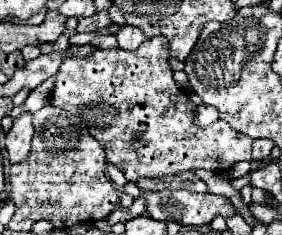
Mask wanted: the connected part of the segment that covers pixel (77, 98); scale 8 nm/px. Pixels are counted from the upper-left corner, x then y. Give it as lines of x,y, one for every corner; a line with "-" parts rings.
164,37
146,39
136,51
94,49
84,59
66,59
56,73
56,89
52,105
76,115
98,139
106,151
108,163
116,165
126,181
142,177
166,177
182,171
228,171
240,161
252,161
252,139
226,125
210,125
200,129
194,125
194,103
172,79
168,67
168,45

